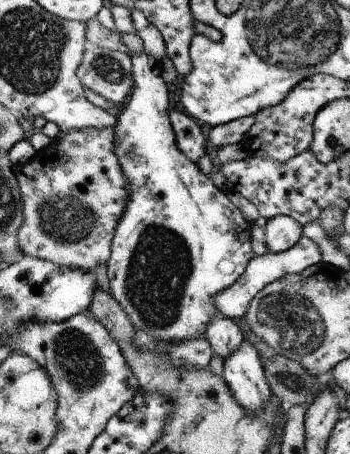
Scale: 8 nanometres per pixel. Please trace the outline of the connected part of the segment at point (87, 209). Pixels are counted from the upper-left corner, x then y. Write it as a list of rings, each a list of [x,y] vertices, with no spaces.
[[[113,127],[60,132],[46,149],[40,152],[35,150],[28,163],[16,166],[25,216],[18,237],[25,255],[49,260],[60,267],[82,268],[84,271],[90,271],[110,259],[114,231],[125,214],[130,198],[130,182],[122,171],[121,160],[114,147],[115,142],[116,132]]]

